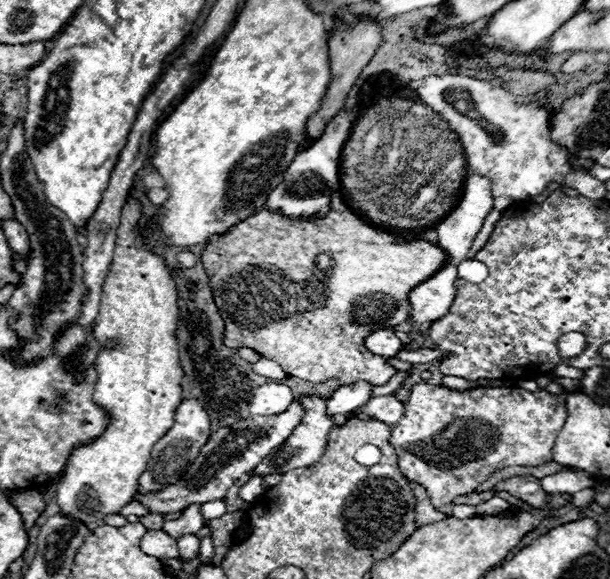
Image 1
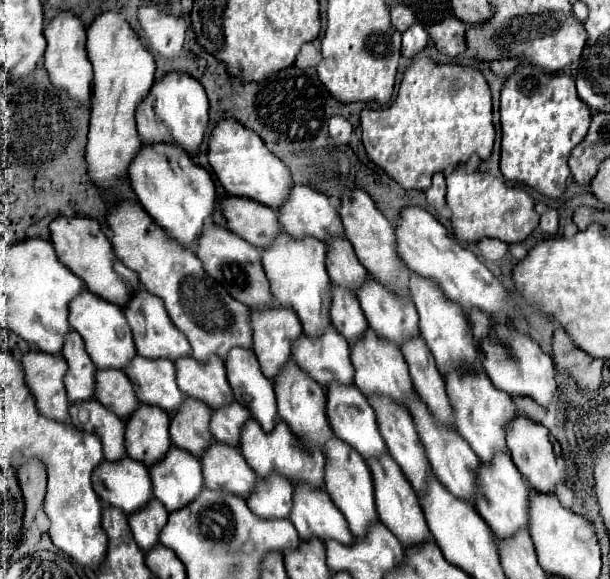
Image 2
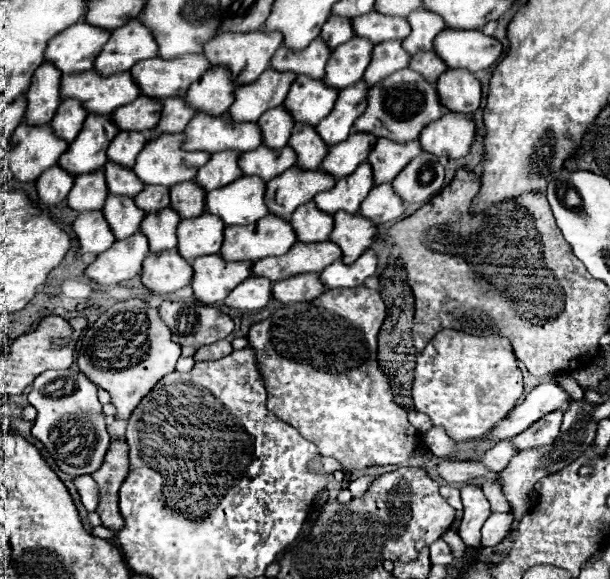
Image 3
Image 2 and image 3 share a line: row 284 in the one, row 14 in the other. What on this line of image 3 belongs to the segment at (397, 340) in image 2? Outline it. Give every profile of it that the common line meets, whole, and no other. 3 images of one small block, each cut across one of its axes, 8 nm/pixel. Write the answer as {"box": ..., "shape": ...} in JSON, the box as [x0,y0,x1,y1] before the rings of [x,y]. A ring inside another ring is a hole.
{"box":[352,14,410,44],"shape":[[[362,14],[352,20],[354,34],[368,38],[374,44],[386,40],[404,40],[410,34],[410,24],[406,18],[384,18],[382,14]]]}

